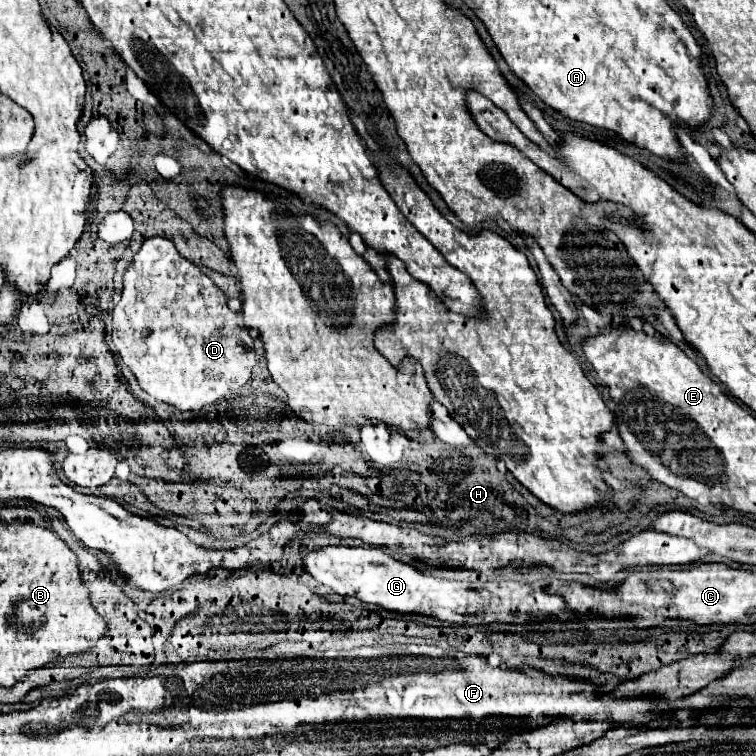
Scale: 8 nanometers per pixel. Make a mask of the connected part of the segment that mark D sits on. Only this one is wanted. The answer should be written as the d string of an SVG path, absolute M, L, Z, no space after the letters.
M148 238L144 240L142 248L134 254L134 260L130 264L130 268L124 272L124 290L122 290L122 298L120 302L116 304L114 312L112 312L112 342L114 342L114 350L116 354L122 358L122 362L134 372L134 376L138 378L140 386L150 394L154 396L158 402L166 402L170 406L174 406L176 410L180 412L196 412L236 390L240 390L248 380L250 380L250 372L252 372L252 366L256 362L254 358L254 344L252 344L252 338L248 334L248 328L242 326L242 316L238 312L232 312L228 306L226 306L226 296L222 294L222 290L190 260L186 260L176 248L174 244L168 240L168 238Z

